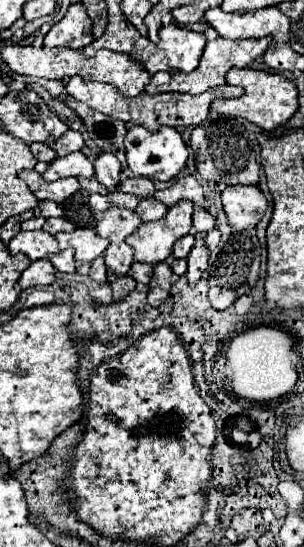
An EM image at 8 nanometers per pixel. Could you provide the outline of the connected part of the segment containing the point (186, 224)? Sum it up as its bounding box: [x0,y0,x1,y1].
[127,201,193,263]

